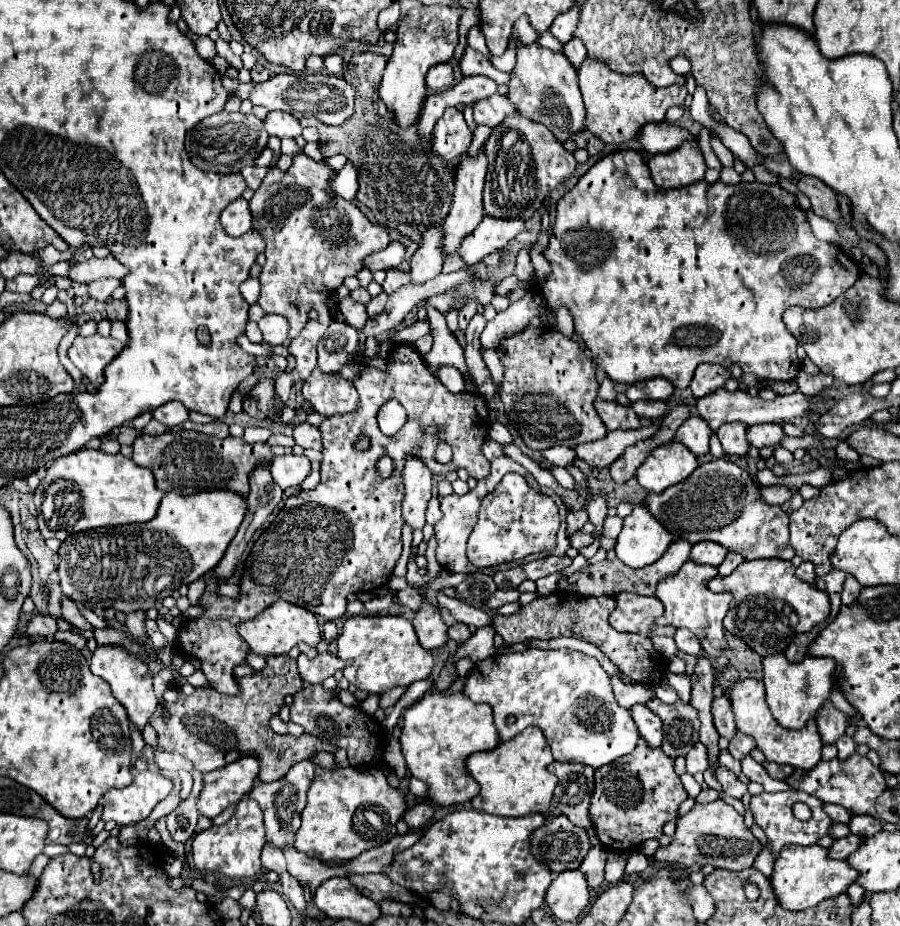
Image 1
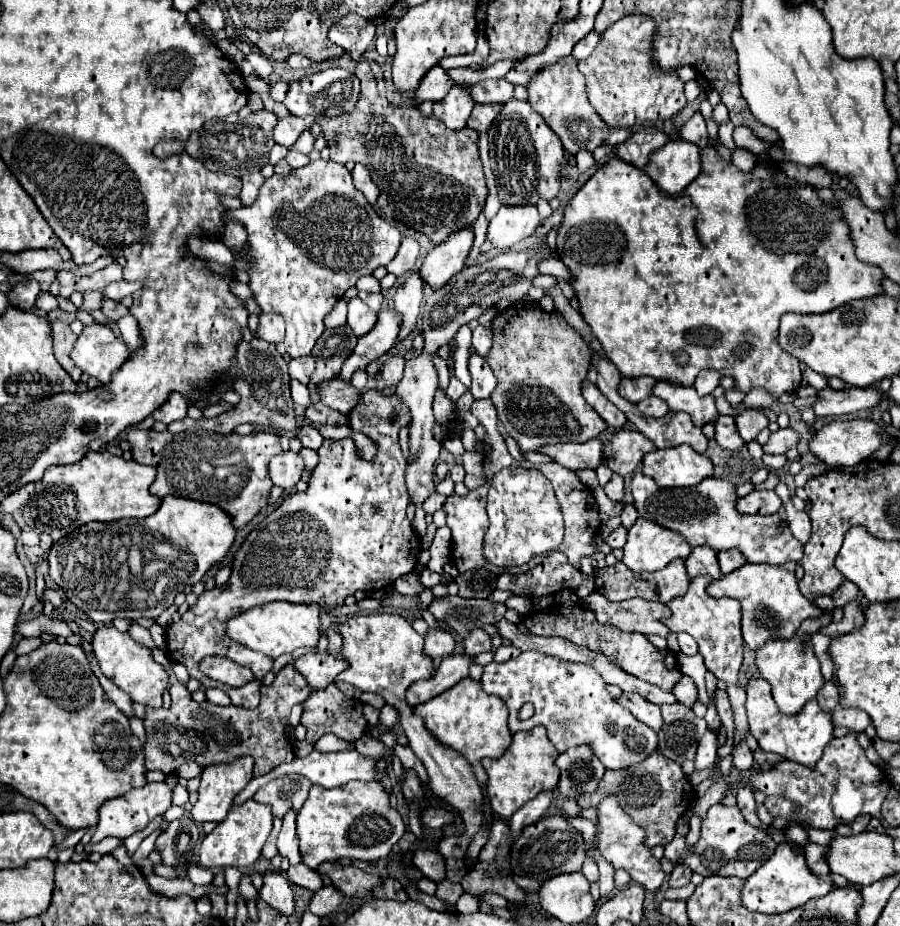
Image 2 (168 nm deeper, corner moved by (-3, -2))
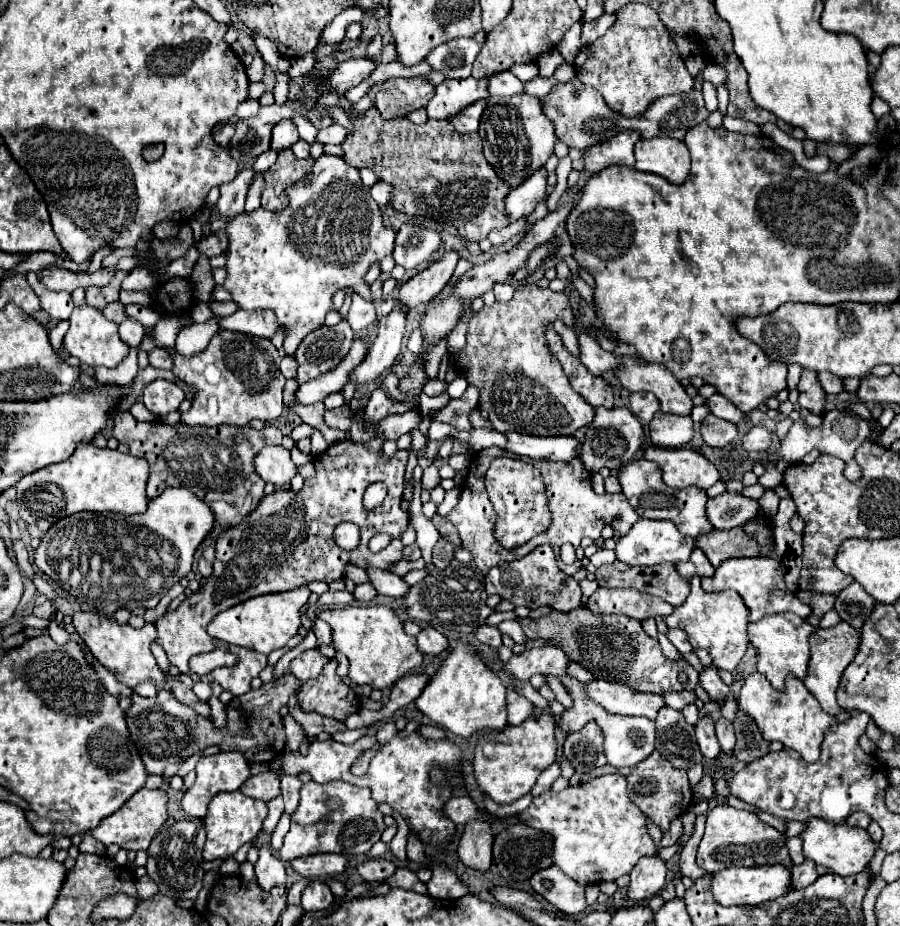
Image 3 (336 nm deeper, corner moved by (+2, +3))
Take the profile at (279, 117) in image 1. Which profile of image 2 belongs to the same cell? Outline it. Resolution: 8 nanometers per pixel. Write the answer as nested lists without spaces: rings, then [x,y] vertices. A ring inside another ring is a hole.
[[[281,117],[275,125],[275,143],[291,149],[297,141],[297,137],[315,123],[313,117]]]

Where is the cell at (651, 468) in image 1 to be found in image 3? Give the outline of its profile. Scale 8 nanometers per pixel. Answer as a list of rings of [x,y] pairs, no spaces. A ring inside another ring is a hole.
[[[648,446],[644,458],[654,462],[662,470],[662,480],[670,488],[688,488],[698,486],[708,490],[714,482],[720,480],[716,466],[704,458],[700,452],[690,448],[658,448]]]

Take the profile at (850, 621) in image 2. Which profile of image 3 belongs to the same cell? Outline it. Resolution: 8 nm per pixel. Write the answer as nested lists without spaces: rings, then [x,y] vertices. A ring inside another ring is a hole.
[[[838,622],[832,628],[816,628],[810,636],[810,664],[808,664],[808,676],[804,680],[806,688],[810,688],[810,692],[816,696],[816,700],[820,702],[820,706],[824,708],[824,712],[836,716],[842,712],[842,708],[836,702],[836,690],[840,684],[840,676],[842,670],[852,662],[856,648],[858,648],[858,640],[860,640],[860,630],[852,628],[850,624]]]

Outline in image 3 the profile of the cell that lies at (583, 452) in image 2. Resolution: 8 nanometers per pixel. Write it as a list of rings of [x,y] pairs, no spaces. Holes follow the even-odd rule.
[[[506,432],[508,446],[506,450],[516,456],[528,456],[536,460],[552,462],[570,462],[580,456],[580,442],[574,436],[528,436],[520,432]]]

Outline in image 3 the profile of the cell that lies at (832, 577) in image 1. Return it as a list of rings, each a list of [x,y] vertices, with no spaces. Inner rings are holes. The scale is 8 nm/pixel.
[[[852,582],[850,586],[846,586],[838,598],[836,598],[836,606],[834,610],[840,614],[840,618],[848,624],[852,624],[854,628],[862,628],[862,624],[866,622],[866,618],[870,616],[874,608],[874,600],[872,596],[868,596],[864,592],[864,588],[860,588],[860,584]]]

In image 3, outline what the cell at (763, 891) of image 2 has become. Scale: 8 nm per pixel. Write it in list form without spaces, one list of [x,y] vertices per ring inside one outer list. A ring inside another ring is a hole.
[[[780,864],[770,866],[752,866],[752,868],[726,868],[714,874],[712,880],[712,894],[718,904],[722,906],[758,906],[778,896],[784,896],[792,890],[792,868],[784,868]]]

